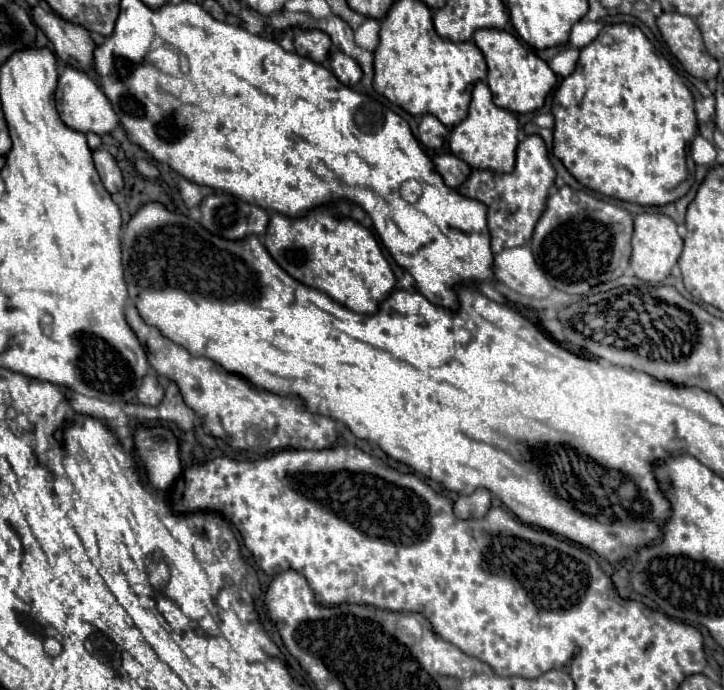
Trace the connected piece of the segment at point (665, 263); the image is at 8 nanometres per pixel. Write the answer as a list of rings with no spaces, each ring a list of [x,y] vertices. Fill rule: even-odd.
[[[641,213],[635,217],[635,233],[633,233],[633,255],[631,269],[637,279],[645,283],[661,283],[671,269],[677,265],[677,259],[683,251],[683,239],[677,233],[677,225],[671,217],[663,213]]]

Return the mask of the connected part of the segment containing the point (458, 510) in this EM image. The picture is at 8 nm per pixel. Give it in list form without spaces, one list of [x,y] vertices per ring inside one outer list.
[[[477,489],[473,495],[461,495],[453,509],[459,519],[481,519],[491,507],[491,495],[487,489]]]

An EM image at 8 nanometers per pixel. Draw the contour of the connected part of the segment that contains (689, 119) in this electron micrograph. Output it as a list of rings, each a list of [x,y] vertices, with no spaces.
[[[619,23],[619,25],[609,25],[607,27],[609,35],[613,37],[613,43],[611,45],[603,45],[599,39],[595,39],[593,43],[589,43],[587,47],[581,49],[581,57],[579,57],[579,63],[577,63],[577,69],[565,77],[561,81],[561,85],[557,87],[555,95],[553,95],[553,117],[557,115],[557,143],[553,145],[553,153],[555,157],[565,165],[565,169],[585,187],[597,191],[597,193],[603,193],[607,197],[615,197],[615,199],[621,199],[621,201],[631,201],[631,203],[637,203],[637,205],[647,205],[647,207],[663,207],[667,203],[673,203],[677,199],[681,199],[693,185],[693,173],[687,165],[687,155],[689,155],[689,147],[691,147],[691,141],[695,139],[697,131],[699,131],[699,125],[697,125],[697,117],[695,117],[695,105],[693,105],[693,95],[691,91],[683,85],[681,77],[673,71],[673,67],[669,65],[669,61],[665,57],[659,57],[655,47],[651,45],[651,41],[643,35],[643,31],[635,25],[629,25],[629,23]]]

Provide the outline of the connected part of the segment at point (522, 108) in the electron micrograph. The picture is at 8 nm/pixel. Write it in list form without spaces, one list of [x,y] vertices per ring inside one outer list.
[[[479,29],[473,35],[473,41],[485,55],[489,67],[487,85],[493,93],[493,103],[497,107],[505,107],[507,111],[513,113],[531,113],[543,107],[545,97],[557,85],[557,75],[541,57],[535,55],[535,51],[529,45],[521,43],[511,33],[499,29]]]

